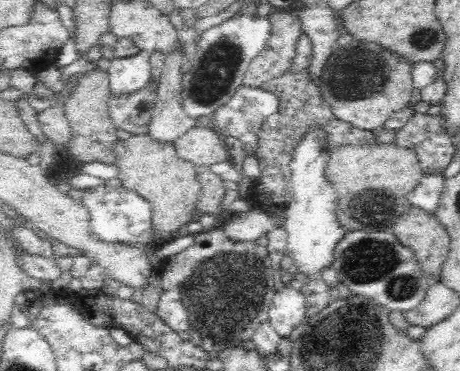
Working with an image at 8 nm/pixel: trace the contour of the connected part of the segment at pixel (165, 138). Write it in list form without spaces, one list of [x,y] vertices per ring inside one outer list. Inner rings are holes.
[[[175,54],[166,58],[161,83],[155,91],[157,101],[152,108],[152,117],[148,125],[148,138],[160,145],[173,144],[188,129],[199,126],[196,120],[190,120],[178,104],[178,93],[182,89],[182,56]]]

